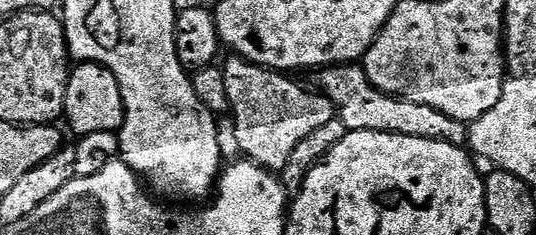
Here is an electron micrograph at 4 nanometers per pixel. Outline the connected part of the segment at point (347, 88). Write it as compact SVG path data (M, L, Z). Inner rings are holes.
M362 64L327 67L318 77L318 88L323 96L334 103L338 120L342 121L348 131L396 133L406 137L444 141L460 147L467 145L468 126L464 122L453 119L433 107L425 107L425 103L413 103L403 97L390 97L389 94L381 92L377 87L373 87Z

